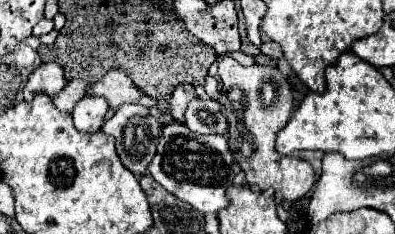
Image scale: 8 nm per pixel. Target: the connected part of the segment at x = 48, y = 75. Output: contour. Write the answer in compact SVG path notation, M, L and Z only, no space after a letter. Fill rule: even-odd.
M41 63L41 67L37 67L29 75L29 81L23 89L23 95L25 95L25 101L31 103L35 95L45 93L49 97L55 97L57 93L61 93L63 87L65 87L63 67L59 67L59 63Z

